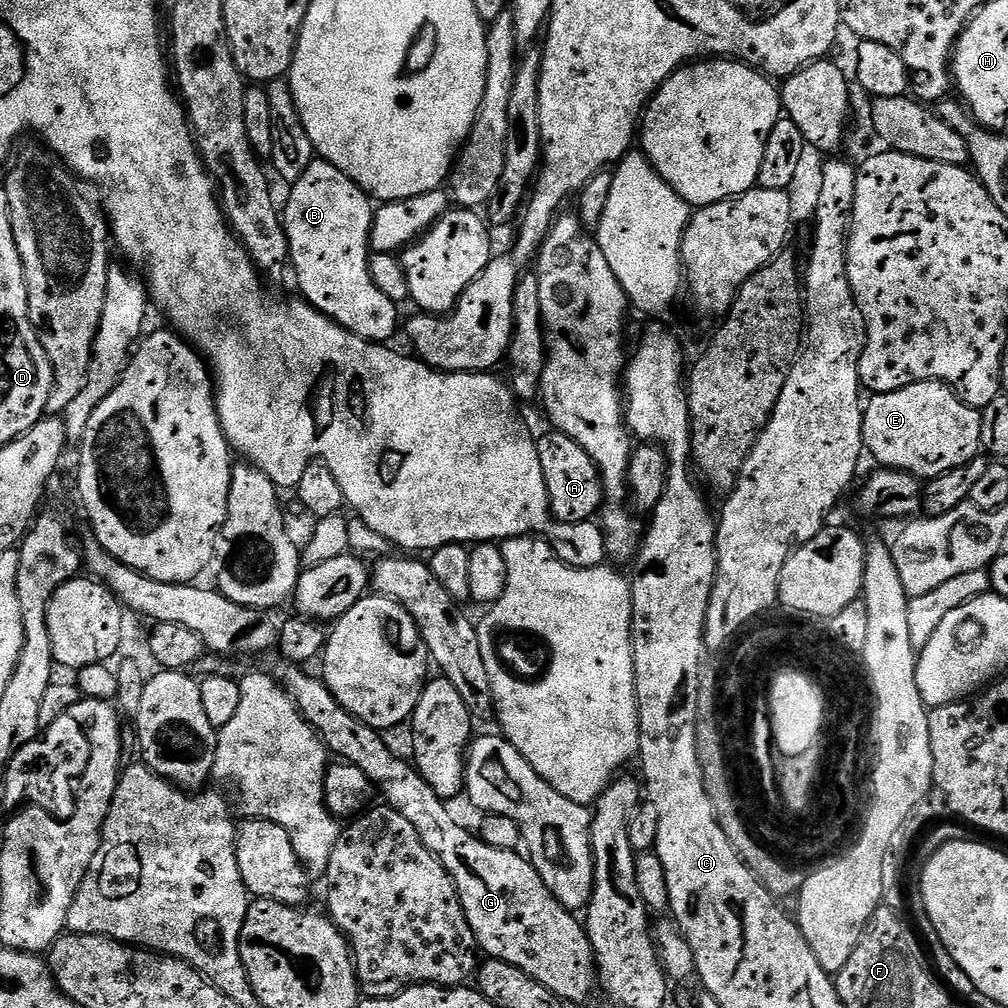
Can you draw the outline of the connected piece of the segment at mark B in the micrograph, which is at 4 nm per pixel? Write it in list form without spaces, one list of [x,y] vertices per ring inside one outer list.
[[[319,158],[313,159],[306,174],[291,188],[288,201],[282,204],[282,219],[288,235],[290,267],[295,283],[300,283],[299,295],[355,336],[373,342],[391,341],[401,309],[382,294],[370,276],[368,239],[374,204],[368,193],[338,166]]]

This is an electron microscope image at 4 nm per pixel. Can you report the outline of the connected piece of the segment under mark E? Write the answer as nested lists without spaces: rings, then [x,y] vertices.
[[[927,380],[893,392],[877,392],[864,409],[864,446],[877,465],[931,478],[968,464],[981,451],[980,412],[963,404],[951,387]]]

